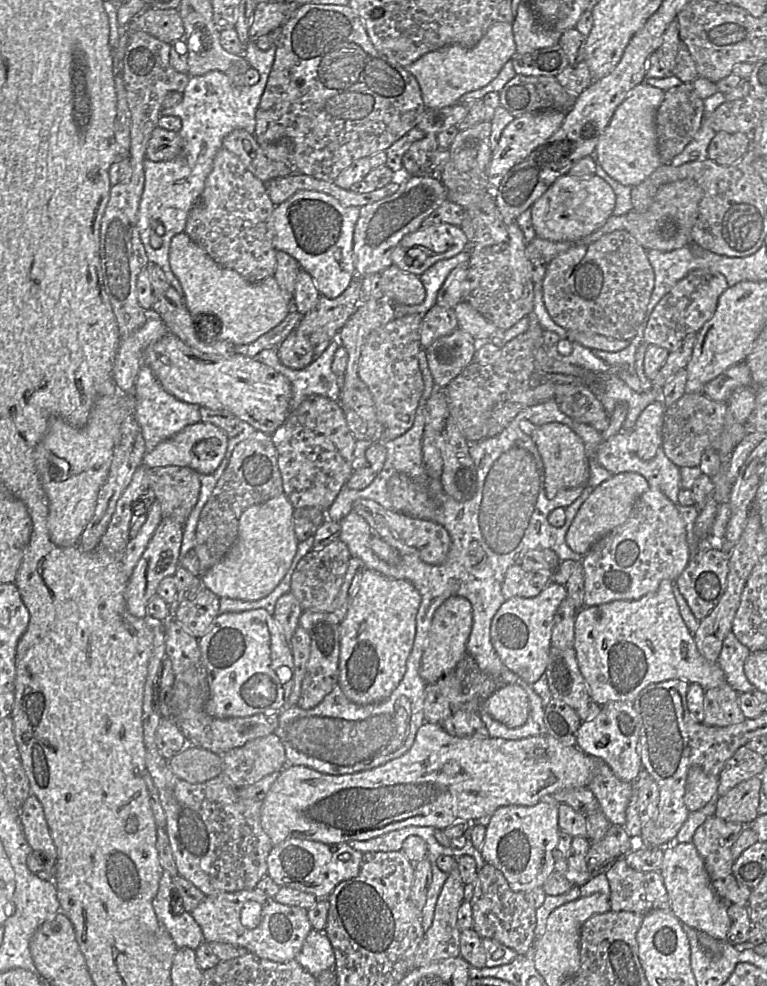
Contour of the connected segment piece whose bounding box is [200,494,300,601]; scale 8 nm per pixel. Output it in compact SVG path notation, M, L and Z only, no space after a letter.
M284 494L247 508L240 516L238 538L233 547L219 563L200 574L203 587L219 598L256 601L268 596L286 576L300 543L293 526L294 511Z

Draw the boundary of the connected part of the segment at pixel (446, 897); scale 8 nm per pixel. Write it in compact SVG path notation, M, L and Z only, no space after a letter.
M448 873L438 896L434 916L414 958L414 968L449 958L460 957L460 934L457 913L466 899L466 887L460 877Z

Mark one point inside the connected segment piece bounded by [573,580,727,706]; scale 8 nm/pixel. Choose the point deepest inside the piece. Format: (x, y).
(623, 646)

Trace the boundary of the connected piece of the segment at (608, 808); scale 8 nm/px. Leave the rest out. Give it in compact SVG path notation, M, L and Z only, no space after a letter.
M598 760L588 788L593 792L599 809L609 823L624 825L626 810L633 794L632 783L619 780L607 764Z

